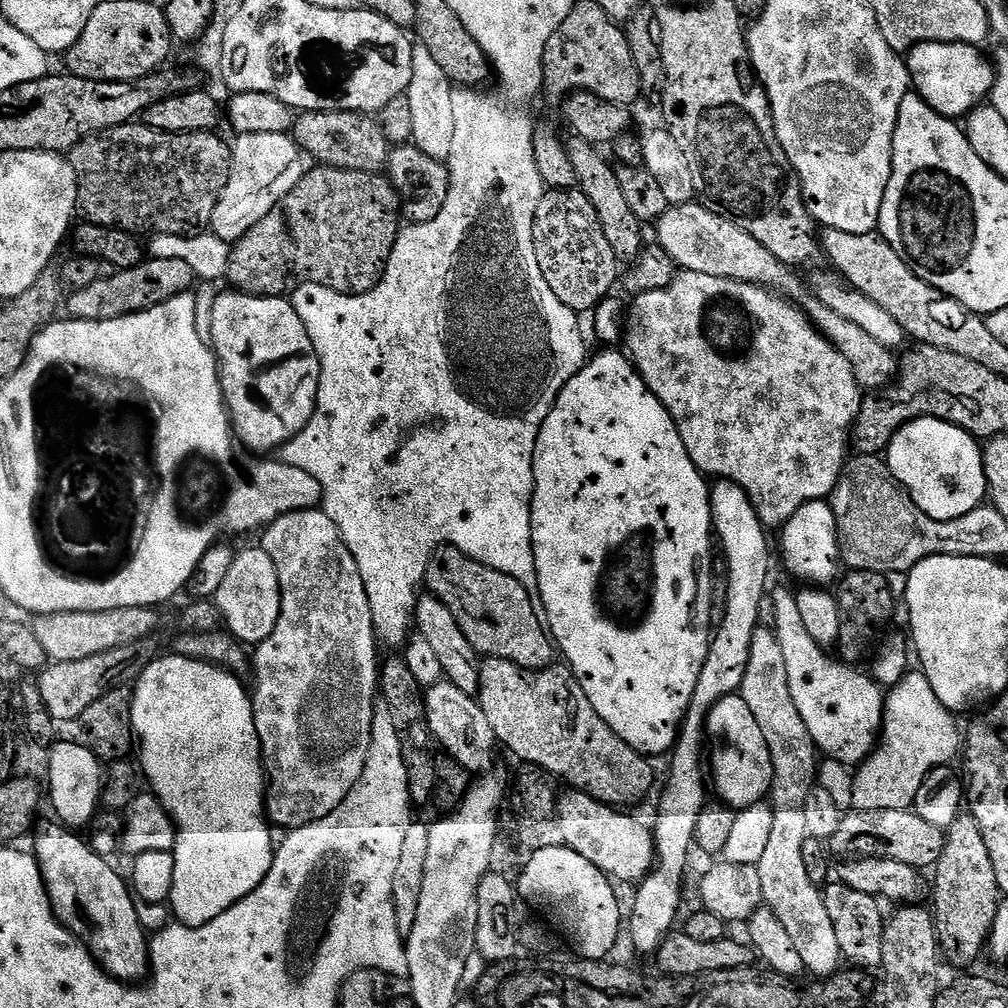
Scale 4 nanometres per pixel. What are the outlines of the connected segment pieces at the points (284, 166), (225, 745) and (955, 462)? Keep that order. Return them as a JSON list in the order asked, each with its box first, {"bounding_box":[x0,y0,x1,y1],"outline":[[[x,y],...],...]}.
[{"bounding_box":[210,134,306,242],"outline":[[[288,134],[236,136],[231,150],[230,178],[218,198],[218,206],[214,206],[210,232],[222,240],[239,242],[298,186],[306,171],[306,160],[295,139]]]},{"bounding_box":[132,654,274,928],"outline":[[[169,654],[161,655],[159,658],[146,665],[134,684],[132,693],[132,730],[135,739],[138,741],[139,763],[142,765],[142,772],[148,775],[152,783],[151,791],[157,800],[164,805],[168,815],[172,817],[172,823],[176,826],[176,847],[172,852],[174,858],[174,886],[170,897],[170,912],[179,923],[187,928],[197,928],[230,910],[234,902],[246,898],[260,885],[262,878],[272,865],[274,855],[274,840],[272,844],[272,832],[269,821],[266,819],[264,797],[266,795],[266,777],[264,775],[264,762],[260,758],[260,739],[252,713],[252,698],[247,687],[240,685],[241,677],[228,671],[227,668],[218,668],[214,664],[208,664],[204,660],[192,660],[188,656]]]},{"bounding_box":[886,416,989,520],"outline":[[[922,416],[919,420],[903,424],[888,443],[886,463],[892,476],[907,492],[909,498],[935,520],[962,518],[970,514],[970,510],[981,507],[989,495],[981,441],[966,429],[954,426],[945,420],[935,420],[933,416]]]}]

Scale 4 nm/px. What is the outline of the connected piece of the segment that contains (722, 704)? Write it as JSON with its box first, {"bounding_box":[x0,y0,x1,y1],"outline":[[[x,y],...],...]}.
{"bounding_box":[706,694,772,810],"outline":[[[739,694],[722,698],[710,710],[708,727],[706,729],[706,744],[710,749],[710,780],[716,783],[716,792],[721,796],[723,803],[733,810],[749,808],[761,803],[769,795],[772,787],[772,759],[770,746],[766,746],[766,734],[762,734],[762,726],[750,714],[750,706]]]}

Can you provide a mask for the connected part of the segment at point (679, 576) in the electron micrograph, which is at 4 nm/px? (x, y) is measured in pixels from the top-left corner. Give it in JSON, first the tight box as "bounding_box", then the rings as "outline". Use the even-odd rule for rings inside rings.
{"bounding_box":[532,350,714,758],"outline":[[[600,350],[600,352],[591,357],[582,370],[578,370],[578,374],[574,374],[574,378],[570,378],[564,383],[563,390],[558,394],[558,398],[554,402],[554,406],[550,410],[550,414],[546,418],[546,422],[542,422],[540,433],[538,434],[538,442],[536,443],[536,451],[532,459],[532,469],[534,470],[534,490],[532,491],[532,549],[534,550],[534,562],[536,563],[536,573],[538,574],[538,586],[542,594],[542,606],[546,606],[546,618],[548,619],[546,628],[550,633],[555,647],[565,656],[567,667],[572,669],[576,676],[577,682],[582,686],[582,690],[586,690],[586,698],[590,698],[590,706],[594,706],[594,710],[598,710],[598,718],[602,718],[602,722],[606,722],[606,726],[610,726],[610,730],[614,730],[614,734],[618,734],[618,738],[622,738],[622,742],[626,742],[636,752],[645,758],[653,758],[652,756],[660,756],[671,753],[673,746],[676,745],[676,737],[680,734],[680,724],[684,721],[686,710],[690,706],[690,698],[694,698],[694,686],[698,686],[698,674],[702,674],[702,662],[706,662],[706,654],[708,653],[708,642],[710,633],[713,628],[710,624],[710,606],[712,605],[712,582],[714,573],[712,573],[712,544],[714,548],[714,529],[712,526],[712,502],[710,499],[710,484],[704,473],[700,472],[694,466],[694,462],[690,462],[690,454],[686,454],[686,446],[682,446],[682,438],[678,434],[675,422],[670,418],[670,414],[666,410],[666,406],[662,406],[662,402],[658,402],[658,398],[646,386],[646,382],[641,378],[640,373],[636,371],[631,359],[623,351],[620,350]]]}

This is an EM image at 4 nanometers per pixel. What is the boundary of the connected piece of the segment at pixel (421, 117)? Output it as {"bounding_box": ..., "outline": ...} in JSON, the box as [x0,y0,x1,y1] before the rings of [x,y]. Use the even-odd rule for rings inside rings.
{"bounding_box":[406,43,454,161],"outline":[[[417,43],[412,49],[412,73],[406,95],[410,98],[410,111],[414,121],[412,143],[422,154],[430,154],[430,158],[447,161],[450,146],[454,143],[454,85],[446,78],[442,66],[438,66],[435,58],[430,58],[430,50]]]}

